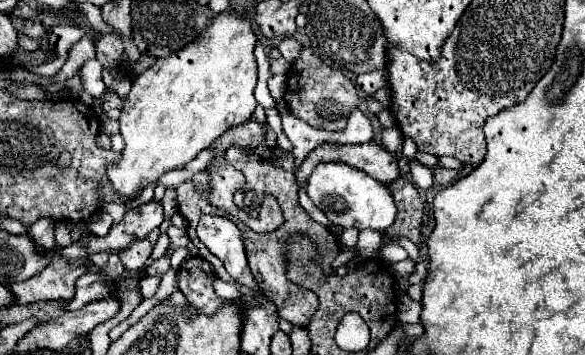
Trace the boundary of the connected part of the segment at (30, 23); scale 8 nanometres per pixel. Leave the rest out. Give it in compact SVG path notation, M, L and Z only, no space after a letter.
M26 19L22 29L22 33L28 37L39 39L43 36L45 30L40 23L35 22L31 19Z

